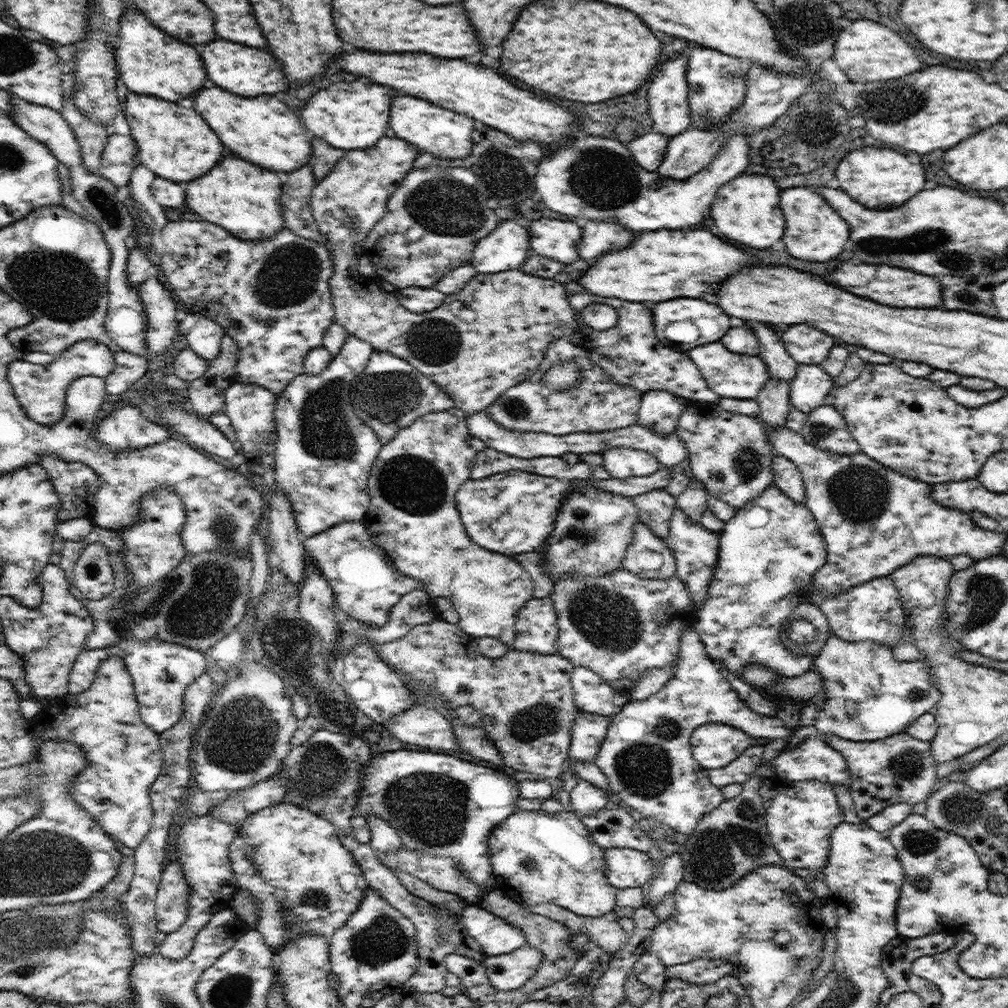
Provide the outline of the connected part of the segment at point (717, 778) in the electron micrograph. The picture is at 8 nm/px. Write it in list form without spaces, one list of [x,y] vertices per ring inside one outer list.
[[[752,743],[738,758],[726,766],[707,769],[712,785],[720,789],[730,784],[744,785],[761,765],[764,749],[763,744]]]

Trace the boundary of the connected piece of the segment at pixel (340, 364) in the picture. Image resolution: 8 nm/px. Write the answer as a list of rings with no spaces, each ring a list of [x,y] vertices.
[[[349,335],[340,352],[333,356],[324,371],[318,376],[300,374],[277,397],[273,412],[277,430],[273,466],[276,489],[273,491],[280,489],[287,494],[287,499],[293,504],[299,531],[307,537],[316,536],[341,522],[360,522],[370,506],[368,479],[383,446],[374,429],[355,413],[350,384],[364,372],[374,351],[370,343]]]

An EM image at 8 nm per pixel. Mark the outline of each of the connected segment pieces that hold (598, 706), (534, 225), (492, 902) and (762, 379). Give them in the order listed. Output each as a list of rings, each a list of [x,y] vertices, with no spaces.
[[[585,666],[572,671],[573,697],[580,711],[613,717],[632,698],[630,694],[618,692],[599,674]]]
[[[540,218],[525,224],[530,233],[530,254],[544,255],[564,264],[572,264],[581,256],[578,252],[581,241],[581,227],[575,222],[562,222],[562,220],[552,220],[552,218]]]
[[[496,888],[490,891],[480,900],[479,905],[488,912],[495,914],[498,918],[506,920],[508,924],[521,928],[526,936],[526,947],[536,947],[542,951],[543,959],[537,968],[536,974],[528,979],[528,982],[522,986],[525,993],[533,993],[541,988],[546,988],[551,984],[561,981],[570,974],[576,961],[582,956],[581,952],[575,950],[569,945],[572,933],[564,924],[547,918],[540,914],[534,914],[530,910],[522,908],[517,902],[508,898],[500,889]]]
[[[710,342],[703,346],[696,346],[687,353],[700,370],[708,387],[722,398],[753,400],[768,382],[768,366],[759,356],[730,352],[722,345],[722,342]]]

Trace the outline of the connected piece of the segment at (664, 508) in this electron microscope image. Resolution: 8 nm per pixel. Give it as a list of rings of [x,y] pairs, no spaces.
[[[652,489],[632,497],[637,508],[639,520],[665,541],[669,535],[669,522],[677,500],[664,489]]]

